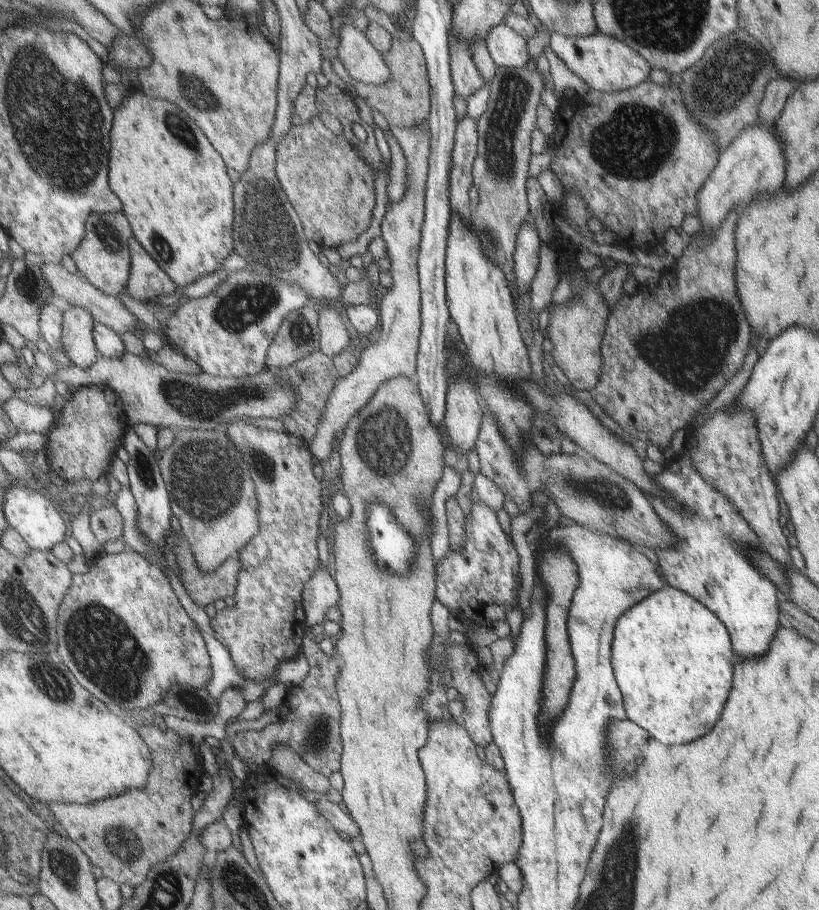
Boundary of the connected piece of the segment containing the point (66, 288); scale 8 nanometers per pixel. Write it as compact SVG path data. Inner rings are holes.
M46 263L42 267L42 271L47 277L49 286L51 287L52 294L57 298L63 298L68 302L69 308L81 307L87 309L93 315L93 318L100 323L110 326L115 332L125 334L125 332L132 332L135 324L138 321L133 314L127 310L121 300L113 295L105 294L99 290L94 284L91 284L83 275L71 274L67 268L60 264Z

